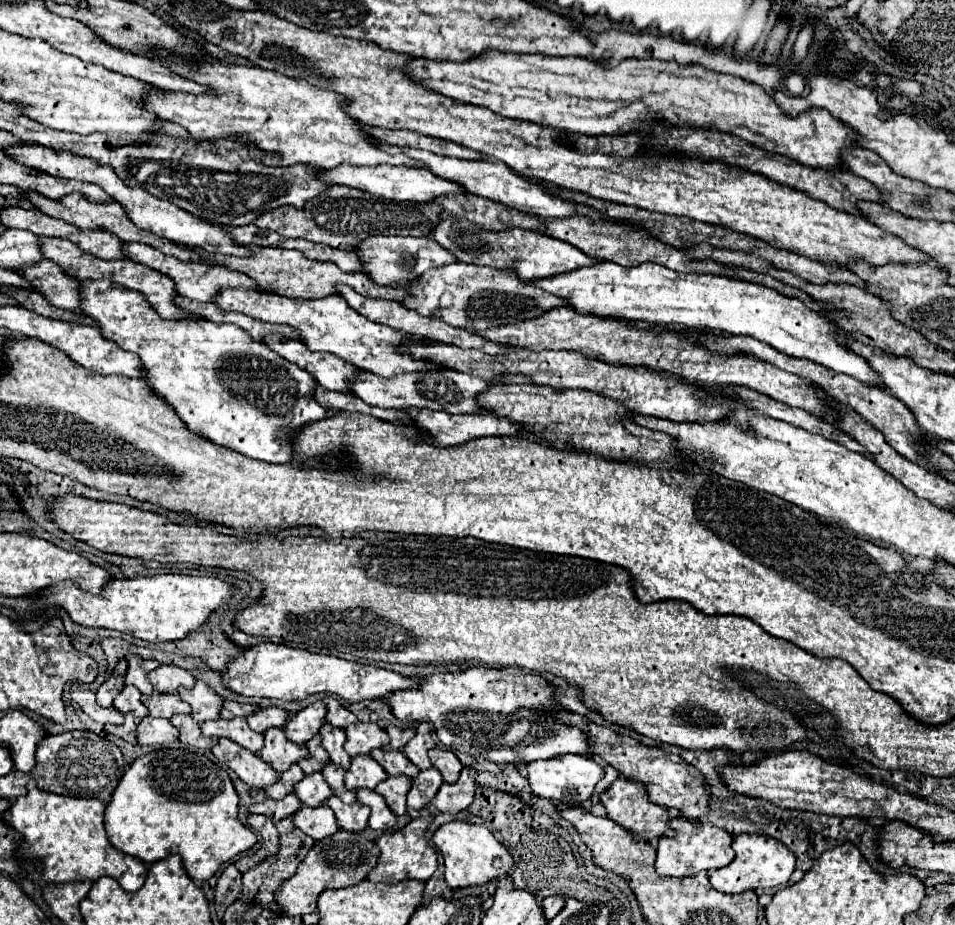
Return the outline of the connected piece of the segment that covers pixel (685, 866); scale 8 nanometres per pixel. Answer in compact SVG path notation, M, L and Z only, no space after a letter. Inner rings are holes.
M676 816L670 820L670 826L676 830L676 836L662 836L658 842L658 858L656 858L656 872L664 876L690 876L700 870L716 870L734 860L732 850L732 836L716 828L712 824L692 824L684 820L682 816Z

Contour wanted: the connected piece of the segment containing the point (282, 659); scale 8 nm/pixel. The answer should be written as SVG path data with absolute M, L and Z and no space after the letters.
M272 642L256 644L248 648L244 654L240 654L238 658L234 658L222 678L226 688L242 696L280 698L280 700L304 700L312 694L328 692L348 702L362 702L362 700L386 698L392 692L420 686L418 680L406 678L386 668L348 662L336 656L314 654L302 648L290 648L286 644L272 644Z

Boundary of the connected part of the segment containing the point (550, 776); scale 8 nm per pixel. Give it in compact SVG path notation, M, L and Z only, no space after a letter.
M564 754L550 760L536 760L526 764L526 770L528 770L530 790L536 796L548 798L552 802L562 802L562 804L580 804L588 800L594 792L596 782L604 776L604 768L594 758L580 756L580 754Z

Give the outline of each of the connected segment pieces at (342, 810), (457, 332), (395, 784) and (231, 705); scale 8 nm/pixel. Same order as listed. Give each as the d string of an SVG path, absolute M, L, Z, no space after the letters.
M330 796L324 804L334 810L336 820L338 820L338 826L340 826L342 830L360 832L360 830L366 828L366 820L368 820L368 816L370 816L370 808L366 808L362 802L344 804L338 796Z
M338 286L338 292L340 296L358 312L362 314L364 318L372 320L372 322L378 322L378 324L386 324L386 326L392 326L392 328L398 328L406 334L412 334L412 336L426 336L428 340L434 340L434 342L442 342L442 344L454 344L454 346L460 346L460 348L478 348L478 350L486 350L488 354L506 354L510 350L516 350L514 346L506 346L506 344L496 344L492 340L484 340L482 336L478 334L472 334L472 332L466 332L466 328L454 328L442 320L434 320L430 316L420 316L418 312L406 308L402 302L396 302L396 300L372 300L372 298L366 298L362 294L358 294L352 286Z
M388 776L374 790L380 796L384 796L386 804L390 806L390 810L396 816L402 816L402 814L406 814L406 794L410 790L410 784L412 784L412 780L406 776Z
M224 700L222 710L220 710L220 718L234 718L234 716L246 718L256 710L258 710L258 706L254 706L254 704L240 704L236 700Z

